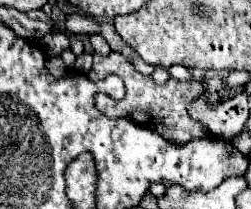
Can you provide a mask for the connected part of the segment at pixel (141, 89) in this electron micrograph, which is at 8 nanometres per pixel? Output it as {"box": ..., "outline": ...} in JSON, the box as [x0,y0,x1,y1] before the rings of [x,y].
{"box":[88,52,212,146],"outline":[[[110,52],[108,56],[94,54],[94,64],[92,70],[88,72],[90,80],[102,80],[108,74],[116,74],[124,80],[126,86],[126,96],[122,100],[114,100],[106,94],[96,94],[96,108],[104,116],[122,116],[122,118],[132,118],[134,122],[158,132],[162,138],[166,138],[174,146],[182,146],[186,142],[192,142],[194,138],[210,138],[212,134],[208,128],[204,128],[202,122],[194,120],[188,114],[190,102],[198,100],[204,96],[202,82],[178,82],[178,80],[168,80],[164,84],[156,84],[152,76],[140,74],[128,58],[124,58],[120,52]]]}

